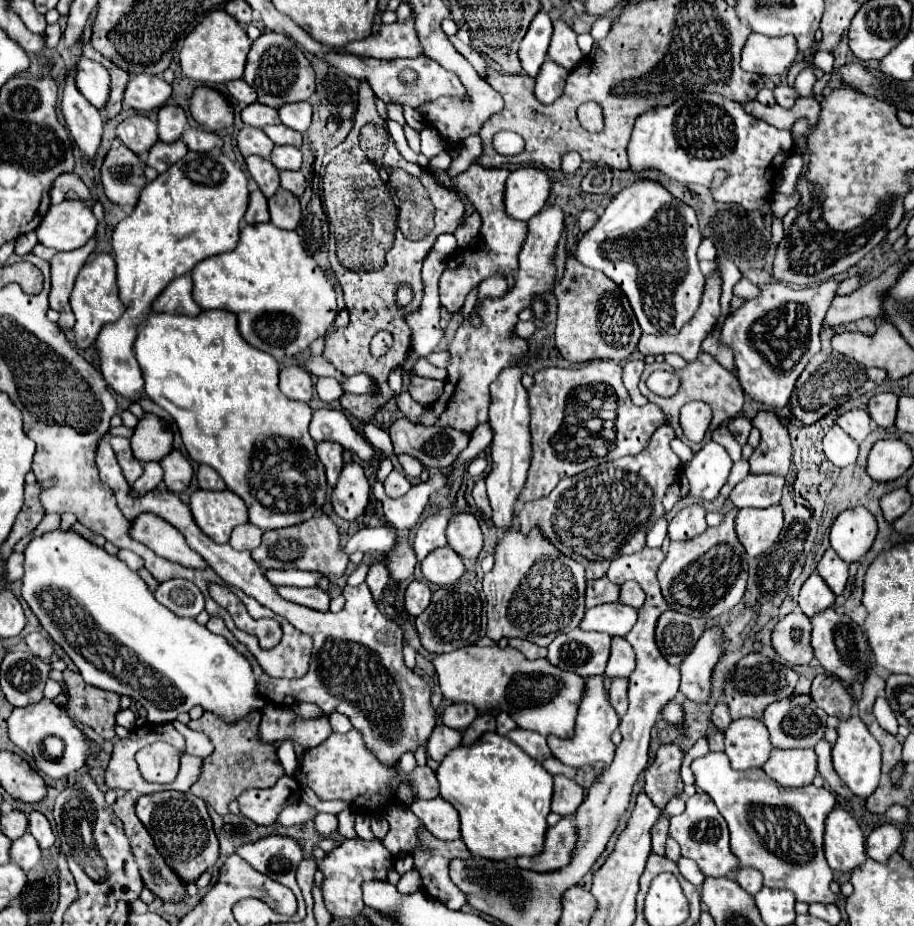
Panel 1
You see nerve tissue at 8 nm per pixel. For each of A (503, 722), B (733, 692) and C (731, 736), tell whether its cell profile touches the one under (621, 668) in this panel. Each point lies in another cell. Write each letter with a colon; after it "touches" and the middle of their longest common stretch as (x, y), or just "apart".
A: apart
B: apart
C: apart

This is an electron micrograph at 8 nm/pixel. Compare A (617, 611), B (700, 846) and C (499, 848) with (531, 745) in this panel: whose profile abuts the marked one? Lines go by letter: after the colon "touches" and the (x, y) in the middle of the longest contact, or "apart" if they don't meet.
A: apart
B: apart
C: touches (522, 749)

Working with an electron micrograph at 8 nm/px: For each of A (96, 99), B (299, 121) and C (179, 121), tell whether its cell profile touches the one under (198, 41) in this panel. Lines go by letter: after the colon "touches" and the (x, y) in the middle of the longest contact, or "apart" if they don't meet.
A: apart
B: apart
C: apart

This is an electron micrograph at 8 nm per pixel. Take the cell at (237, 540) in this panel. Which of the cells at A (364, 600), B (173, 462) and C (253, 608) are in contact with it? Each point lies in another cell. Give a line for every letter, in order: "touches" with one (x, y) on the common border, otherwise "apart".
A: touches (237, 549)
B: apart
C: apart

